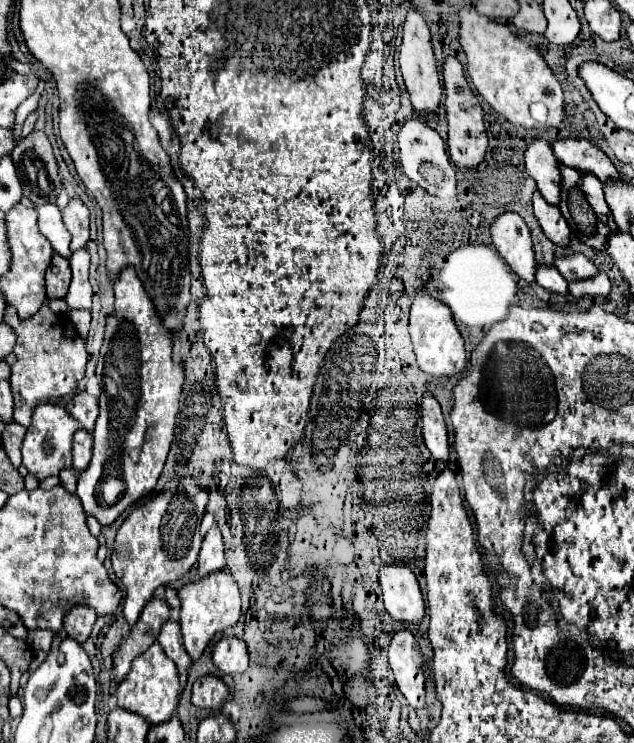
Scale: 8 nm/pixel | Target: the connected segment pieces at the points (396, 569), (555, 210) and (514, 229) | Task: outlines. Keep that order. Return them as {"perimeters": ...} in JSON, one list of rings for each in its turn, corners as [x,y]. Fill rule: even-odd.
{"perimeters":[[[[391,563],[379,569],[385,609],[391,617],[407,623],[417,623],[425,613],[423,595],[415,573],[405,563]]],[[[539,191],[533,193],[533,209],[535,209],[535,217],[543,229],[543,233],[557,245],[567,245],[569,243],[569,225],[563,219],[559,207],[549,205]]],[[[501,213],[491,223],[491,239],[507,265],[525,281],[535,279],[535,253],[531,233],[517,213]]]]}

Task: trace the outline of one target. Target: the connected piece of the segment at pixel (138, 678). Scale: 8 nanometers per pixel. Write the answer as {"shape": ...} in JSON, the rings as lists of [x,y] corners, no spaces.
{"shape":[[[153,643],[145,653],[141,653],[131,663],[131,671],[115,687],[115,697],[119,707],[125,707],[133,713],[141,713],[151,725],[163,723],[175,715],[179,705],[179,695],[181,695],[181,681],[177,667],[173,665],[173,661],[169,661],[169,657],[165,657],[165,651],[157,643]]]}

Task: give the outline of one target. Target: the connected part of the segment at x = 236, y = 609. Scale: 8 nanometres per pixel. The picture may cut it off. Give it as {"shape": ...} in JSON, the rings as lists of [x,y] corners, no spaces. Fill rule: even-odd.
{"shape":[[[221,569],[217,573],[211,573],[203,579],[189,581],[181,589],[177,589],[177,597],[181,601],[181,633],[185,641],[185,649],[191,655],[191,659],[199,659],[203,649],[209,645],[213,635],[233,627],[241,615],[241,599],[239,599],[239,587],[233,575],[227,569]]]}

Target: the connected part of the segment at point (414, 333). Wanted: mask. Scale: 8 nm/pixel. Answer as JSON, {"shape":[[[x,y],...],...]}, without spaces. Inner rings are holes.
{"shape":[[[419,295],[415,297],[411,305],[411,317],[409,317],[409,331],[411,331],[411,341],[413,349],[417,355],[417,365],[429,373],[431,377],[453,377],[459,371],[465,369],[465,345],[463,337],[459,335],[451,309],[431,297],[431,295]]]}

